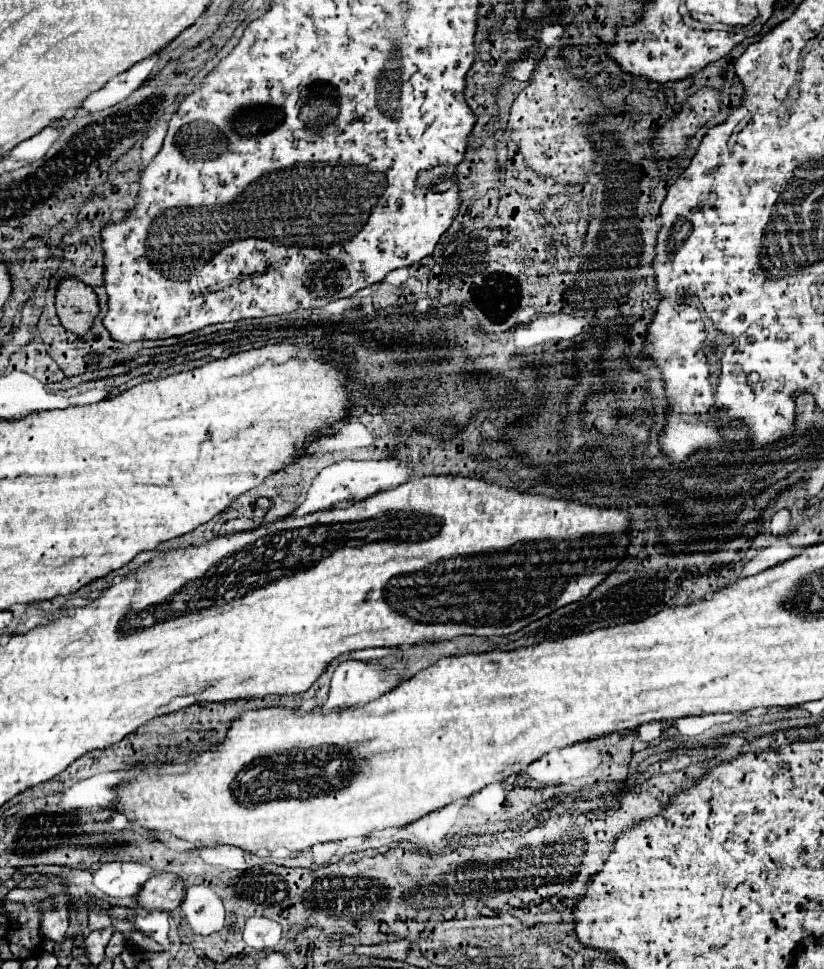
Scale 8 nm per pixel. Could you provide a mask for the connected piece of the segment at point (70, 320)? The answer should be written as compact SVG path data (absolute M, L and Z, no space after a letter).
M63 280L59 284L55 306L61 324L77 336L85 336L99 314L97 294L79 280Z

